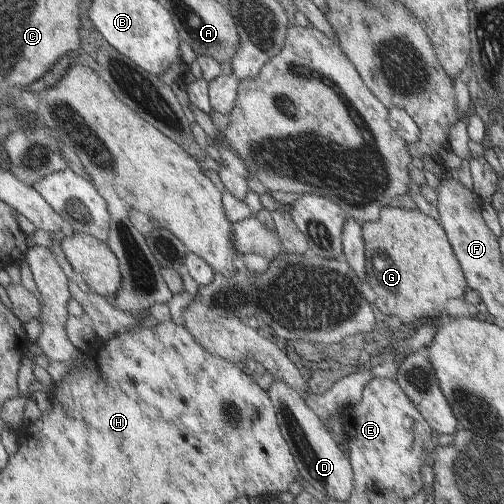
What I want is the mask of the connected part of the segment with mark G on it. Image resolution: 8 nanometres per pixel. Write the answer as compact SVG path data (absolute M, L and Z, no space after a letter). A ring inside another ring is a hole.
M390 204L380 212L380 219L361 223L364 246L365 283L375 294L379 311L393 314L400 323L411 324L419 318L441 316L445 302L463 297L464 272L439 224L425 214Z

